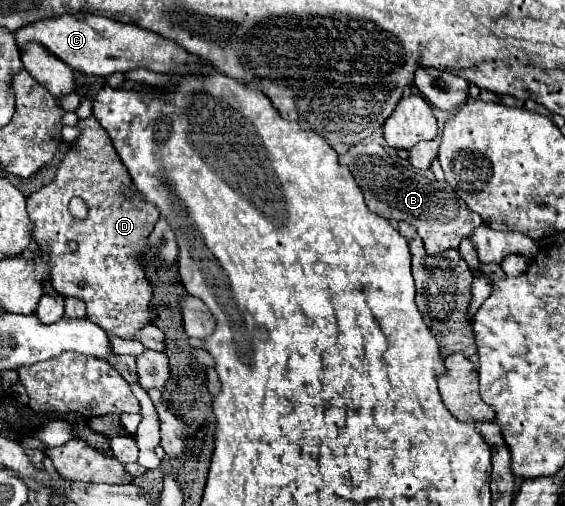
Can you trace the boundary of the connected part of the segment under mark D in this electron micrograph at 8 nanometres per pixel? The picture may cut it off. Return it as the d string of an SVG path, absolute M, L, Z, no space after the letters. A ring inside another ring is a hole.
M89 116L87 120L79 120L77 128L81 128L81 136L65 154L57 176L51 184L43 186L39 192L27 198L29 218L35 222L33 240L37 246L49 248L49 266L51 266L51 284L63 296L75 296L87 304L87 318L101 326L105 332L115 334L123 340L133 340L135 334L151 322L151 298L153 288L145 274L143 256L147 252L147 238L153 232L153 226L159 218L159 210L155 204L149 204L133 186L133 180L117 156L111 138L95 120ZM73 196L79 196L89 206L89 218L77 220L69 214L67 204ZM69 242L77 242L77 250L69 248Z

